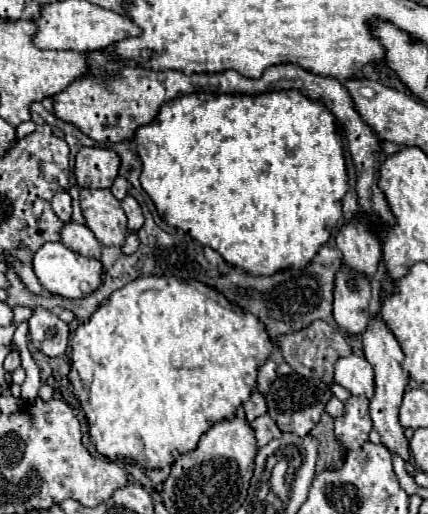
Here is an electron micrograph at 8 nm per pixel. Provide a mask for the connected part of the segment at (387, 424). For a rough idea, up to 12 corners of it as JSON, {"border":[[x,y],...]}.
{"border":[[378,318],[362,334],[374,366],[370,416],[388,450],[404,460],[398,422],[408,376],[404,354]]}

